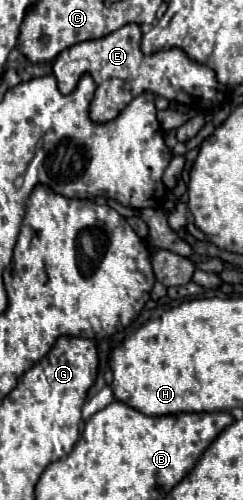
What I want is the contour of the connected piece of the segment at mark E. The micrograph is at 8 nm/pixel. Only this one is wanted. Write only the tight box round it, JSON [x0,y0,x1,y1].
[52,23,226,123]

